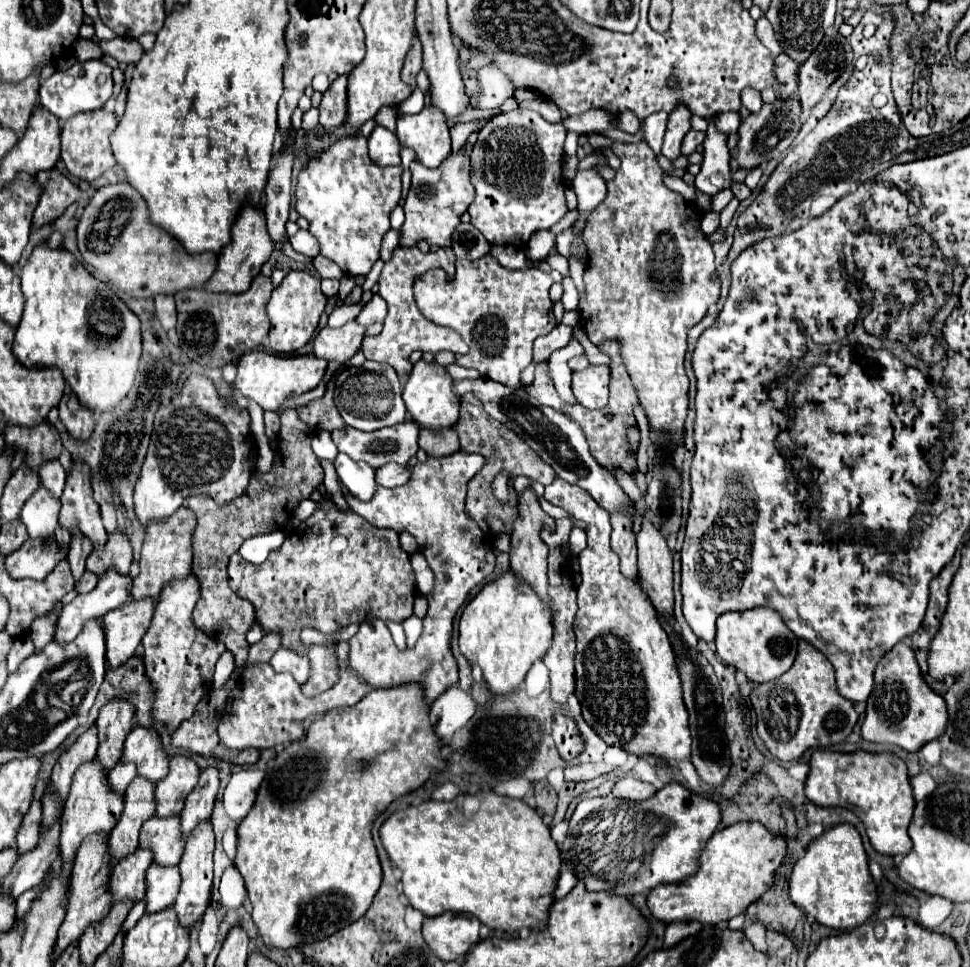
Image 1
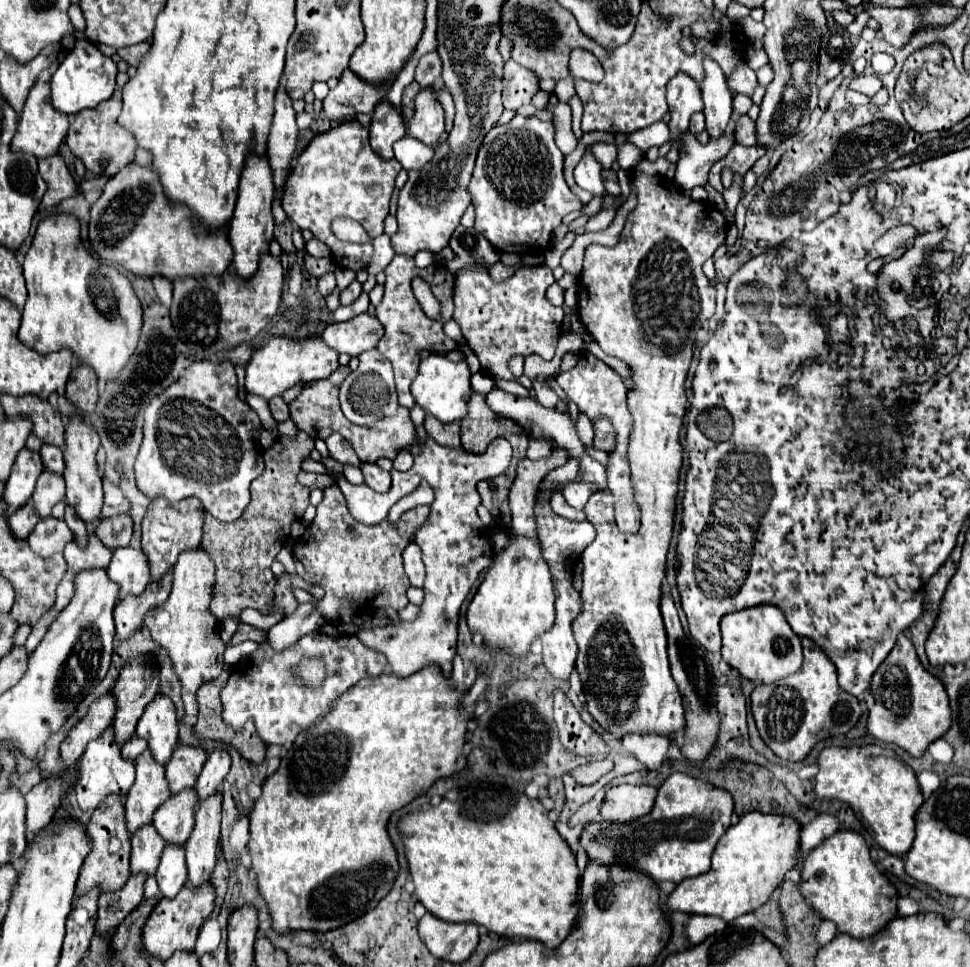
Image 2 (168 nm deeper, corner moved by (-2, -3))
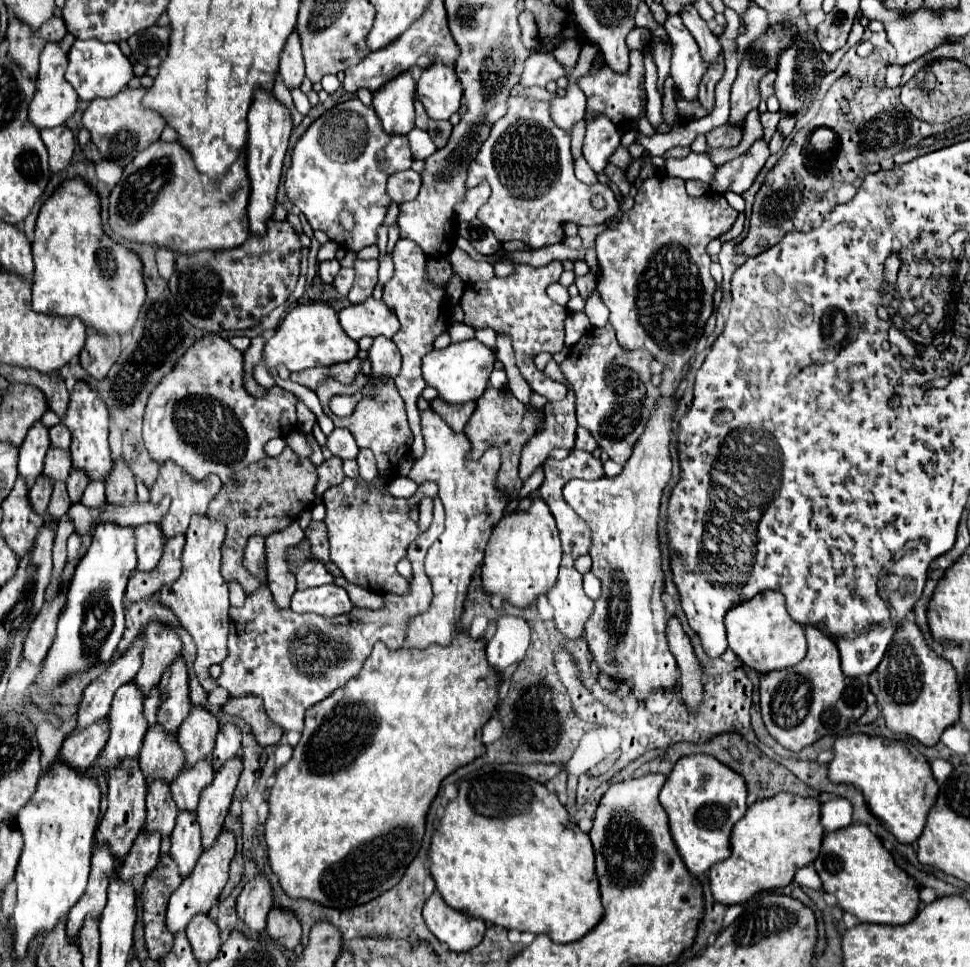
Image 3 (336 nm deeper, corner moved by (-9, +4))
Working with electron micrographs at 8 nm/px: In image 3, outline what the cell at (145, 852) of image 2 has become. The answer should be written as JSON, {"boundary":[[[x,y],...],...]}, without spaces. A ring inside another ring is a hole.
{"boundary":[[[156,782],[156,786],[148,790],[148,796],[146,796],[148,812],[146,812],[146,824],[144,824],[146,832],[158,832],[160,836],[172,834],[178,810],[168,790],[170,786],[164,786],[164,782]]]}

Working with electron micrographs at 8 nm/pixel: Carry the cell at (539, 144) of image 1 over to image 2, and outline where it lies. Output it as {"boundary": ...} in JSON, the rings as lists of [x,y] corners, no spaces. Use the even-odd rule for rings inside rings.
{"boundary":[[[515,115],[507,125],[495,125],[479,147],[469,195],[475,205],[475,229],[499,251],[545,251],[551,233],[571,211],[581,211],[583,201],[571,193],[563,179],[563,153],[555,145],[549,121]]]}

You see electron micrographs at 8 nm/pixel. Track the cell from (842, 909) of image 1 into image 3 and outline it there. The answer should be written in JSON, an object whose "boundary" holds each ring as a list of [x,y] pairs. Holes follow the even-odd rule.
{"boundary":[[[852,824],[844,830],[836,830],[832,834],[826,834],[822,840],[822,850],[818,854],[818,858],[814,860],[814,868],[822,880],[822,890],[836,896],[838,906],[844,912],[850,912],[858,918],[858,922],[866,922],[866,924],[908,924],[918,910],[920,904],[920,888],[918,884],[894,864],[894,858],[890,856],[890,852],[884,850],[882,842],[870,832],[868,826],[864,824]]]}

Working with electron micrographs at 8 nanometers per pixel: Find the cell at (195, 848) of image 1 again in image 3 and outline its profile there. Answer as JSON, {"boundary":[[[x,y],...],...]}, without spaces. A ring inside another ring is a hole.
{"boundary":[[[232,758],[224,770],[218,770],[214,782],[204,788],[200,806],[196,810],[198,824],[202,828],[202,848],[210,850],[224,828],[224,818],[232,802],[232,792],[240,778],[240,758]]]}

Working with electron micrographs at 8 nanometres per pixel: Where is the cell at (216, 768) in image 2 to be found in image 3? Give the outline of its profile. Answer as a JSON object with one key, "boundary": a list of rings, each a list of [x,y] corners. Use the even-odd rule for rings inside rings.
{"boundary":[[[232,724],[222,726],[216,736],[216,748],[210,758],[214,770],[220,770],[230,758],[238,754],[238,750],[240,750],[240,730]]]}

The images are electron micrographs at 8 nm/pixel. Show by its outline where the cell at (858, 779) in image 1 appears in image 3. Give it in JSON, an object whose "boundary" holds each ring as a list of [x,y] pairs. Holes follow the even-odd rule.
{"boundary":[[[848,734],[836,738],[832,752],[834,758],[828,764],[828,778],[834,784],[856,786],[864,794],[870,812],[886,824],[898,842],[916,842],[926,824],[928,810],[934,806],[938,794],[938,784],[932,778],[926,758],[922,758],[920,764],[902,744],[866,734]]]}

